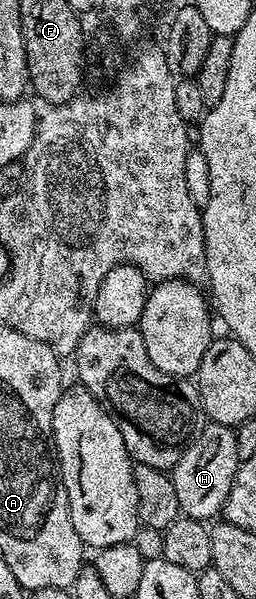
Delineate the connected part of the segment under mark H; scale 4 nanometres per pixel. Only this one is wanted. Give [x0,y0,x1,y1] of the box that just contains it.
[172,422,239,520]

